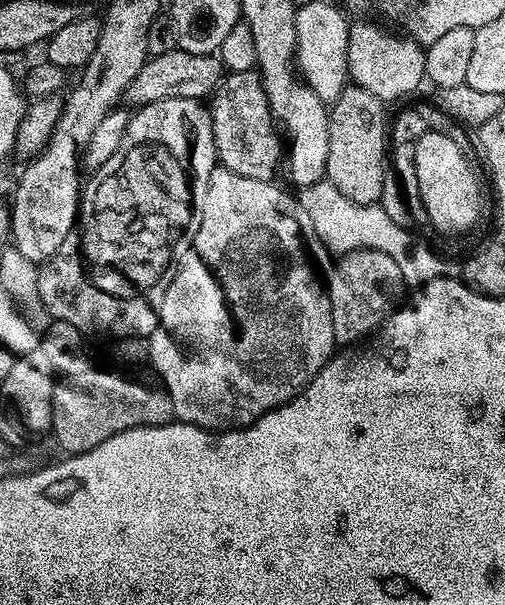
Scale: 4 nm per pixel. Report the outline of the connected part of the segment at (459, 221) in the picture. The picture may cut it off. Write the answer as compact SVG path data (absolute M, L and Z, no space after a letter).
M433 132L421 134L414 140L416 147L417 186L420 187L421 203L431 220L430 228L455 237L467 233L479 221L479 208L483 197L479 194L479 181L475 178L472 162L461 155L460 149L445 135Z

